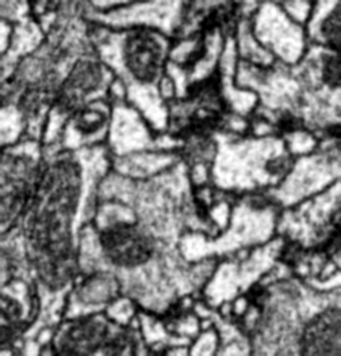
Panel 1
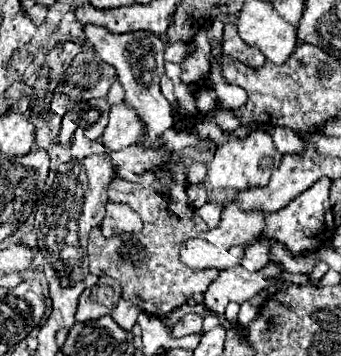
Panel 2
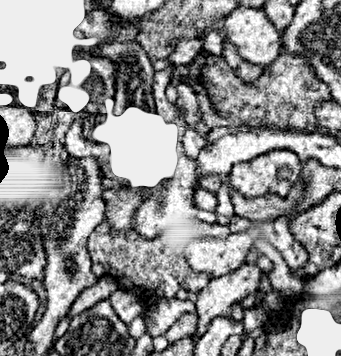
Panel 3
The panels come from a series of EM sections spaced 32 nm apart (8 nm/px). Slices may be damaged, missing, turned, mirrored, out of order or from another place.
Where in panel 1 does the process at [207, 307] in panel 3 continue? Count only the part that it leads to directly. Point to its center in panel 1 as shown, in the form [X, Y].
[234, 278]

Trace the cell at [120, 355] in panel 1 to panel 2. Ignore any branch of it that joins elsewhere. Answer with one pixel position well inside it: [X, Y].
[101, 352]

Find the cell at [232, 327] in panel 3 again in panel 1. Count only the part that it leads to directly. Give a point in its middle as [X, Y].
[203, 351]

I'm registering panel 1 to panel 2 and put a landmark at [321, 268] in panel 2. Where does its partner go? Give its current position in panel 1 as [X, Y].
[327, 268]

